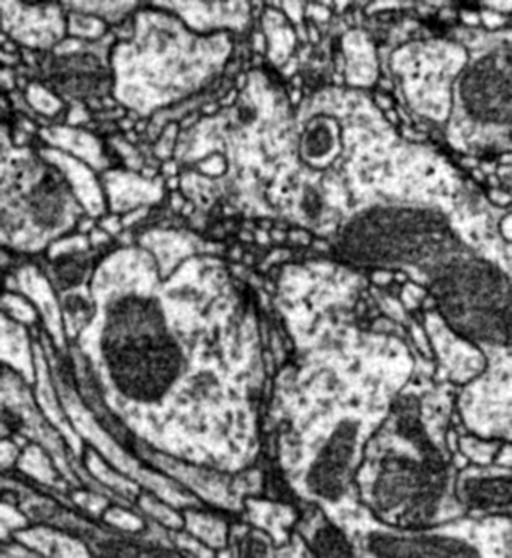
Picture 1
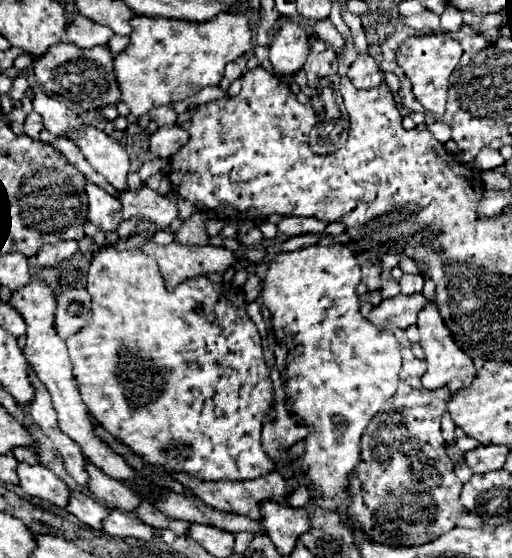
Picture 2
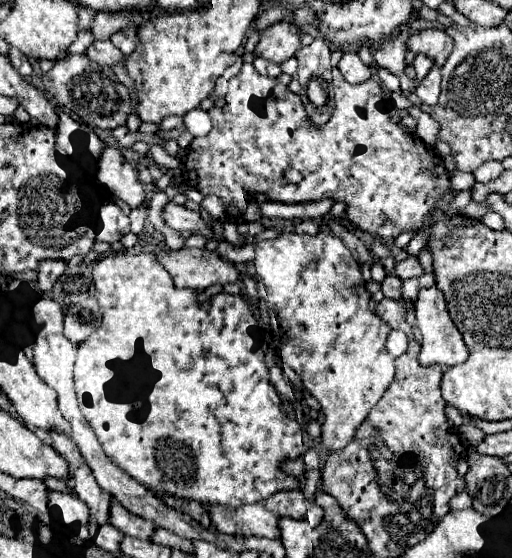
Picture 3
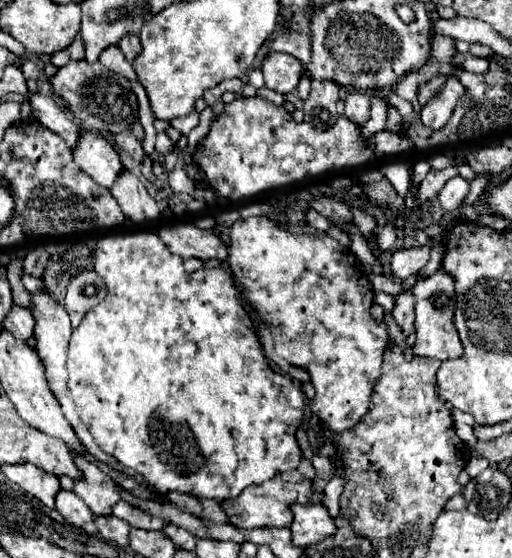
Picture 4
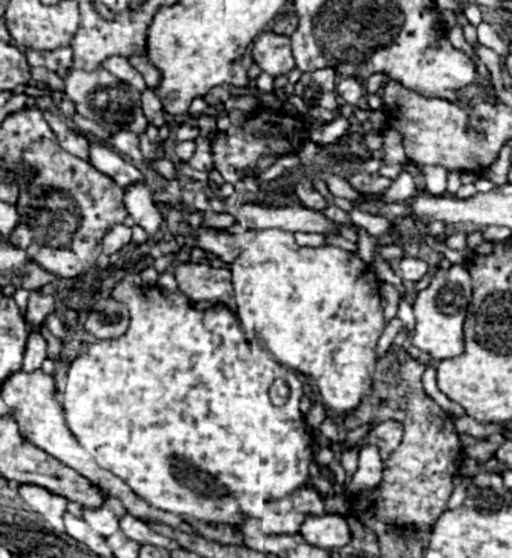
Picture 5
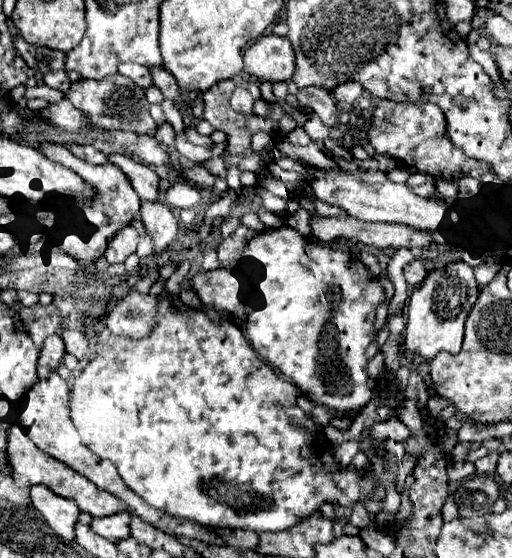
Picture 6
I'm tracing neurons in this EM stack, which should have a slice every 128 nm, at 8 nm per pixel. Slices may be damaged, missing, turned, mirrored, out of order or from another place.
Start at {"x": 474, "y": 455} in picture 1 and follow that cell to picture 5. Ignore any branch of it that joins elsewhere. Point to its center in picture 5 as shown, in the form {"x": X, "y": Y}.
{"x": 509, "y": 454}

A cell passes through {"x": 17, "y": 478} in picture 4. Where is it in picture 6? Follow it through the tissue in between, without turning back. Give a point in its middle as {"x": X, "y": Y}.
{"x": 62, "y": 514}

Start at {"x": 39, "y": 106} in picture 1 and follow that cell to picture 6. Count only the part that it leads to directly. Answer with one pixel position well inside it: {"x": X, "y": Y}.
{"x": 144, "y": 180}

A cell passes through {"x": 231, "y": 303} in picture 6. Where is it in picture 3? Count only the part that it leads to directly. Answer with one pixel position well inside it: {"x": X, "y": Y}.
{"x": 196, "y": 270}

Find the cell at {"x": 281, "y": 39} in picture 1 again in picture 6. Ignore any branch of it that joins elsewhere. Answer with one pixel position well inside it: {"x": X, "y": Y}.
{"x": 271, "y": 59}

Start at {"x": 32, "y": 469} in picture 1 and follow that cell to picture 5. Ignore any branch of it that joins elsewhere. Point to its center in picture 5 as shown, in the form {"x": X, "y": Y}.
{"x": 76, "y": 527}

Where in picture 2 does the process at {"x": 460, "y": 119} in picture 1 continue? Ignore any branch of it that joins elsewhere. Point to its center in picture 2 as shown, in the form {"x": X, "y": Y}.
{"x": 489, "y": 90}

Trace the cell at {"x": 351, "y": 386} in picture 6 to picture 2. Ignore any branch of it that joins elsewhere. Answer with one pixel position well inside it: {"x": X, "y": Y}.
{"x": 337, "y": 368}

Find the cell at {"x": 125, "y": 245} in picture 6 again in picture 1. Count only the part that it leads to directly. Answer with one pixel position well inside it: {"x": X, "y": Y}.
{"x": 85, "y": 183}

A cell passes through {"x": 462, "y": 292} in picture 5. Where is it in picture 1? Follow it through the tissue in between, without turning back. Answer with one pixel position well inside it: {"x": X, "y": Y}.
{"x": 457, "y": 362}

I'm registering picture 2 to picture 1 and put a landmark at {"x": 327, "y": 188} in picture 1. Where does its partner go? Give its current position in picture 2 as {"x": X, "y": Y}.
{"x": 340, "y": 182}

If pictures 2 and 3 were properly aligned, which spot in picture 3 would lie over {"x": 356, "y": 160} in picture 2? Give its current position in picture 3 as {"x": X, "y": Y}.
{"x": 346, "y": 151}

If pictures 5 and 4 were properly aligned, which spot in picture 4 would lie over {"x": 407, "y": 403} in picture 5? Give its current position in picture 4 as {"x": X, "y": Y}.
{"x": 404, "y": 403}

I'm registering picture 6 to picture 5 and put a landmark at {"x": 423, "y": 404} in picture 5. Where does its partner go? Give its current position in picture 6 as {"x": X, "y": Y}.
{"x": 420, "y": 406}

